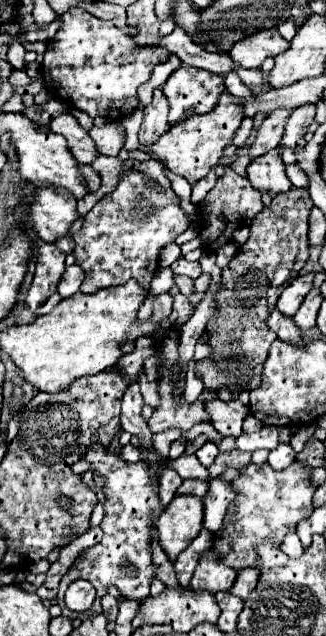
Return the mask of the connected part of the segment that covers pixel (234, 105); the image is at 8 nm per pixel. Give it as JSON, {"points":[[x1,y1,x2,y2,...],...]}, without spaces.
{"points":[[223,92,219,100,229,100,229,104,217,104,207,114,187,116,185,120,173,124,165,134,161,134,149,146,149,152,157,154,163,162,167,162,167,168,173,174,183,176,191,186,197,184,203,176,207,176,207,172,211,170,211,166,217,164,223,148,231,144,233,132,239,128,239,124,243,120,243,106,231,94]]}

